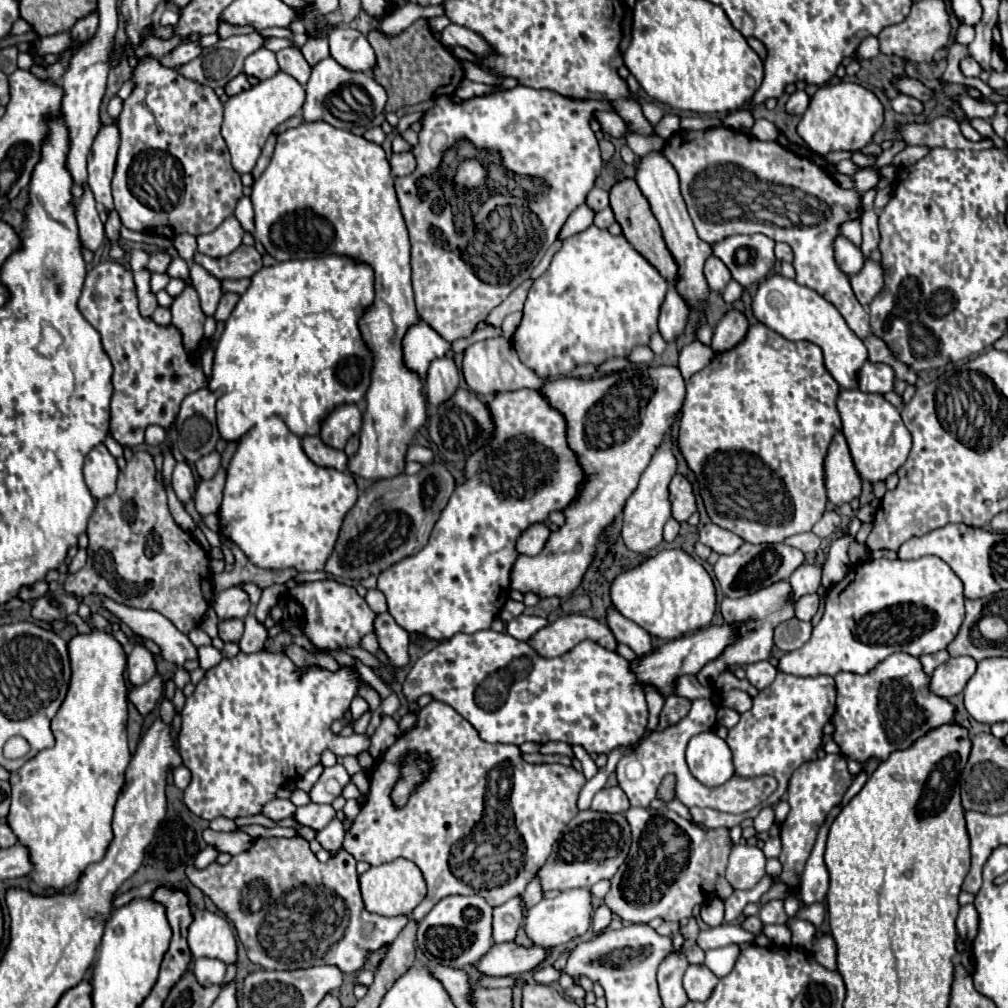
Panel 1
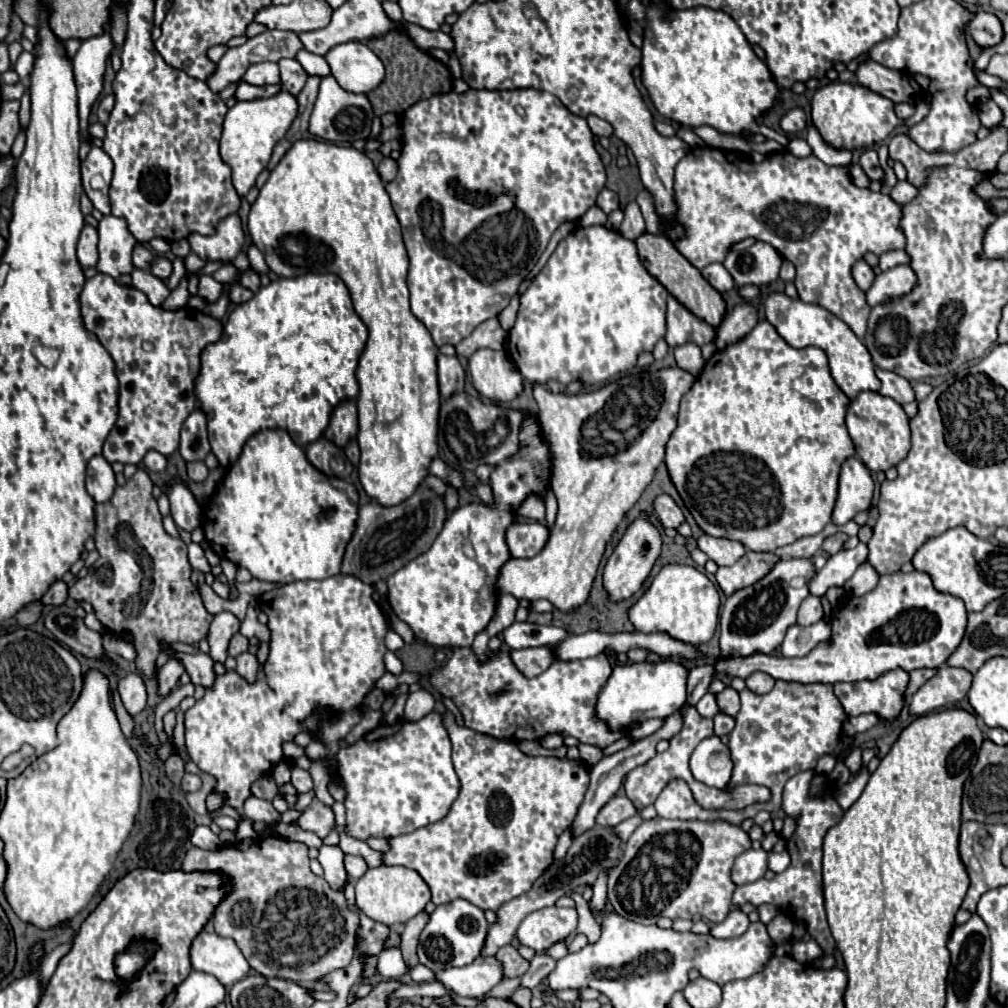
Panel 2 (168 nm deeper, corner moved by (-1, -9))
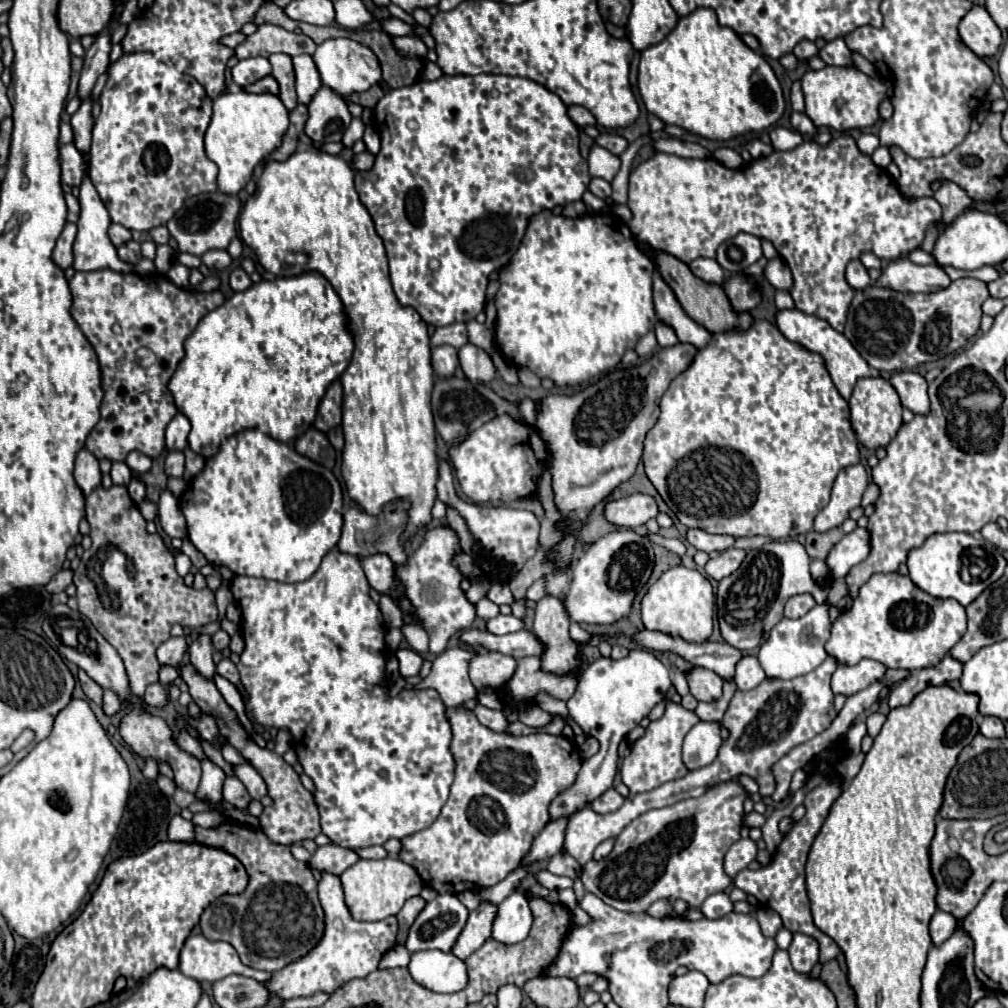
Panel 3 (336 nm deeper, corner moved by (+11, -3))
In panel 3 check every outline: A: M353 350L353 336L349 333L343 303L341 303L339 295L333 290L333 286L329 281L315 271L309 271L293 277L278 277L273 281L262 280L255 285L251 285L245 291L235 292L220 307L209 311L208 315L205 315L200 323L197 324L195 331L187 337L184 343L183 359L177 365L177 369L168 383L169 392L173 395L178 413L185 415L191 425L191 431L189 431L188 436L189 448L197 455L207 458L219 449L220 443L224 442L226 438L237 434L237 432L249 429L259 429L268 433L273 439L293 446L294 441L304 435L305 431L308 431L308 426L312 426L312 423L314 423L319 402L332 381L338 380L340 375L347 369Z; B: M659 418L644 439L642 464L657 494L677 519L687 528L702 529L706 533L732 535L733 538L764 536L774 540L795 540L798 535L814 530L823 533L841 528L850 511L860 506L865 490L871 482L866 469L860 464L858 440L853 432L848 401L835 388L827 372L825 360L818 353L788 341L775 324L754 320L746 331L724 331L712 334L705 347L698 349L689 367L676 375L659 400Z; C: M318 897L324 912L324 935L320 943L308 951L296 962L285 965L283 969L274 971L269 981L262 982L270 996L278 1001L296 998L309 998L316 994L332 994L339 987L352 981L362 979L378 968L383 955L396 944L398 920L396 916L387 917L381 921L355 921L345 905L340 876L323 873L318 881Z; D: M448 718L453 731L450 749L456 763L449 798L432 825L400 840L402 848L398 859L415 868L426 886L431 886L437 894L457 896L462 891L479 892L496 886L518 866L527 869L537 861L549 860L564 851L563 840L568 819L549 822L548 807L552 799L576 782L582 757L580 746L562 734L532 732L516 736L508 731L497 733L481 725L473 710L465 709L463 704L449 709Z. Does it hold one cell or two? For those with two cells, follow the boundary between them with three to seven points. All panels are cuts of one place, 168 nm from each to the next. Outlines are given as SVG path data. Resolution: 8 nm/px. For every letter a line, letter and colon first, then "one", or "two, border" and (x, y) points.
A: one
B: two, border (859, 464), (850, 464), (836, 475), (830, 490), (829, 500), (813, 519), (813, 529)
C: one
D: two, border (548, 821), (532, 839), (531, 846), (519, 862), (520, 865)

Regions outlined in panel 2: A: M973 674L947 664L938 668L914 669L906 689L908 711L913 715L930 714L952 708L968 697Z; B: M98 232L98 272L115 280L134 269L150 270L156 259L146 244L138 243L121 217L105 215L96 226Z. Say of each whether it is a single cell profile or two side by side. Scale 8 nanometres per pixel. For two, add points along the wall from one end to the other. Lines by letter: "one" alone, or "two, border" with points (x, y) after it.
A: two, border (938, 668), (924, 683), (909, 697)
B: two, border (137, 242), (131, 254), (132, 264), (136, 267)

